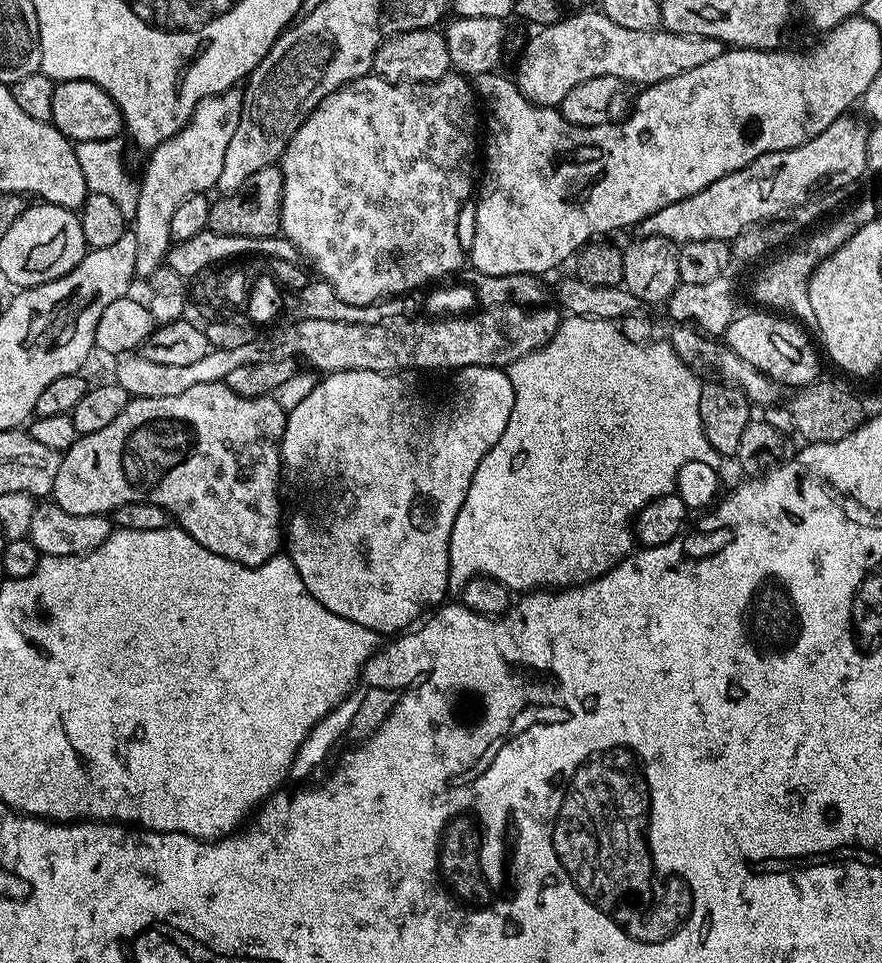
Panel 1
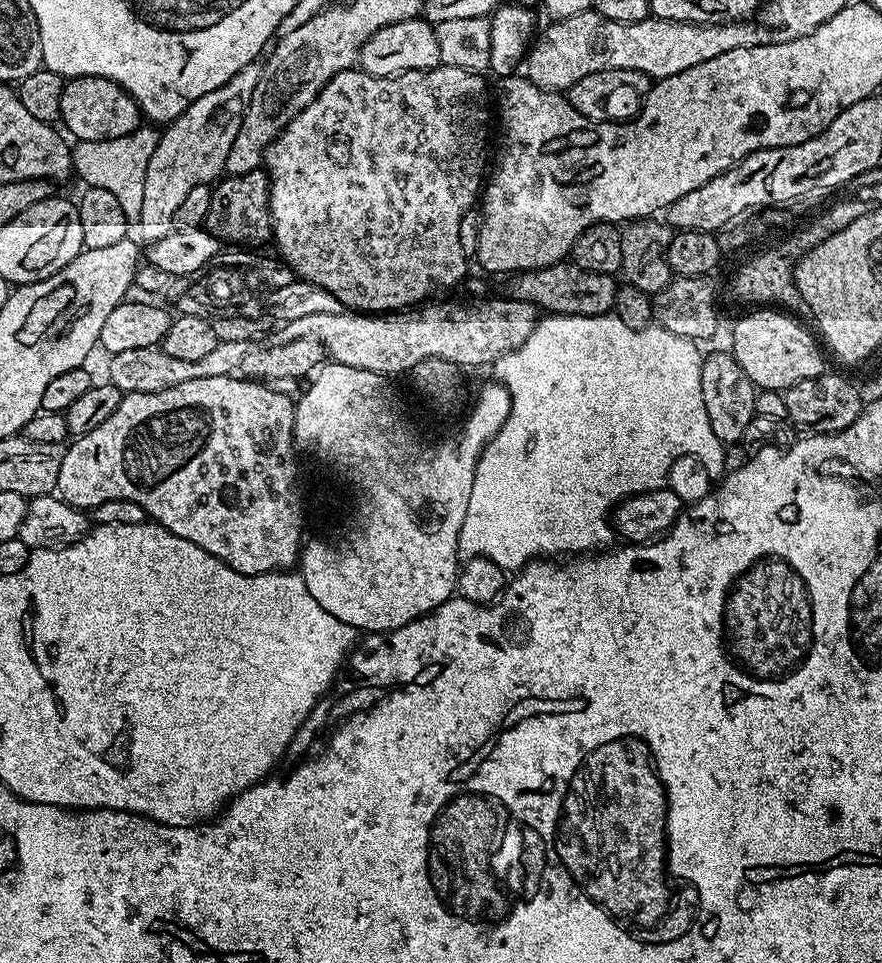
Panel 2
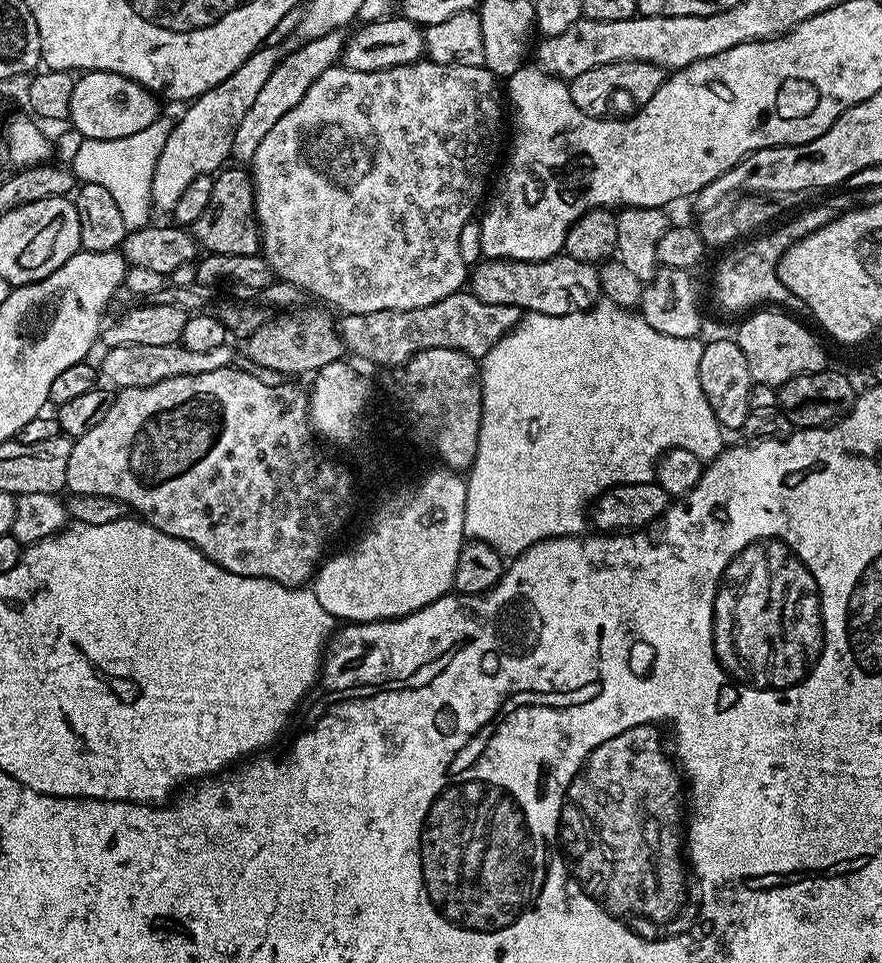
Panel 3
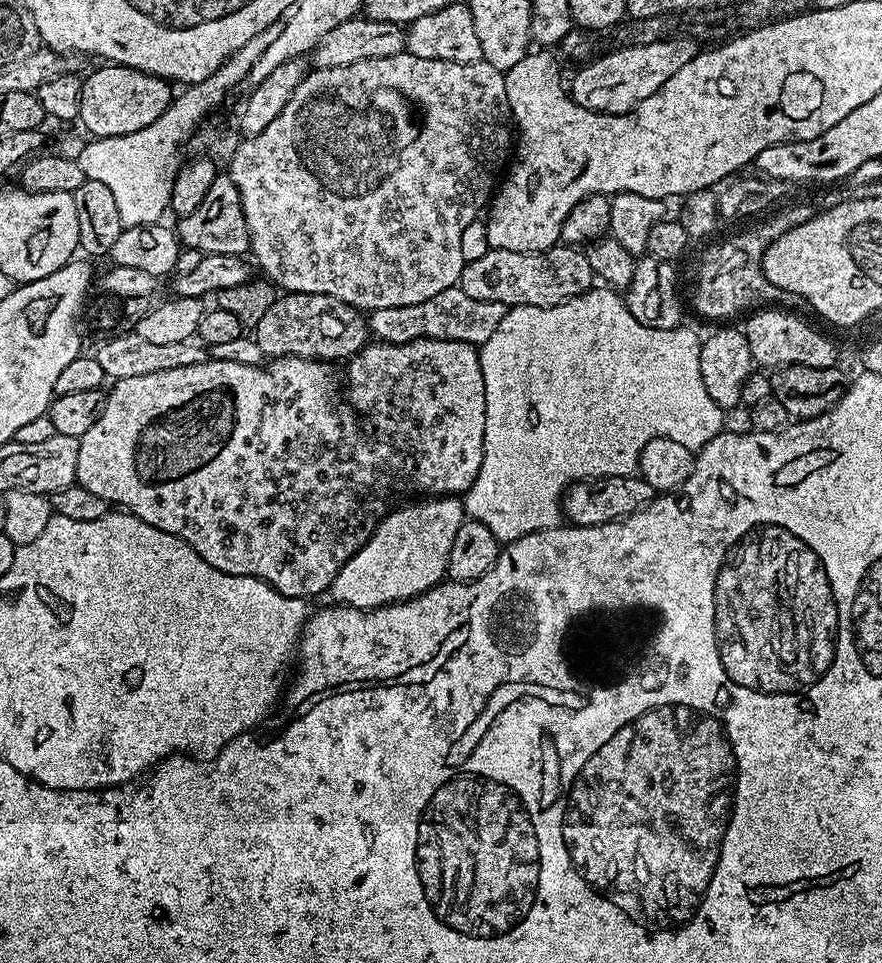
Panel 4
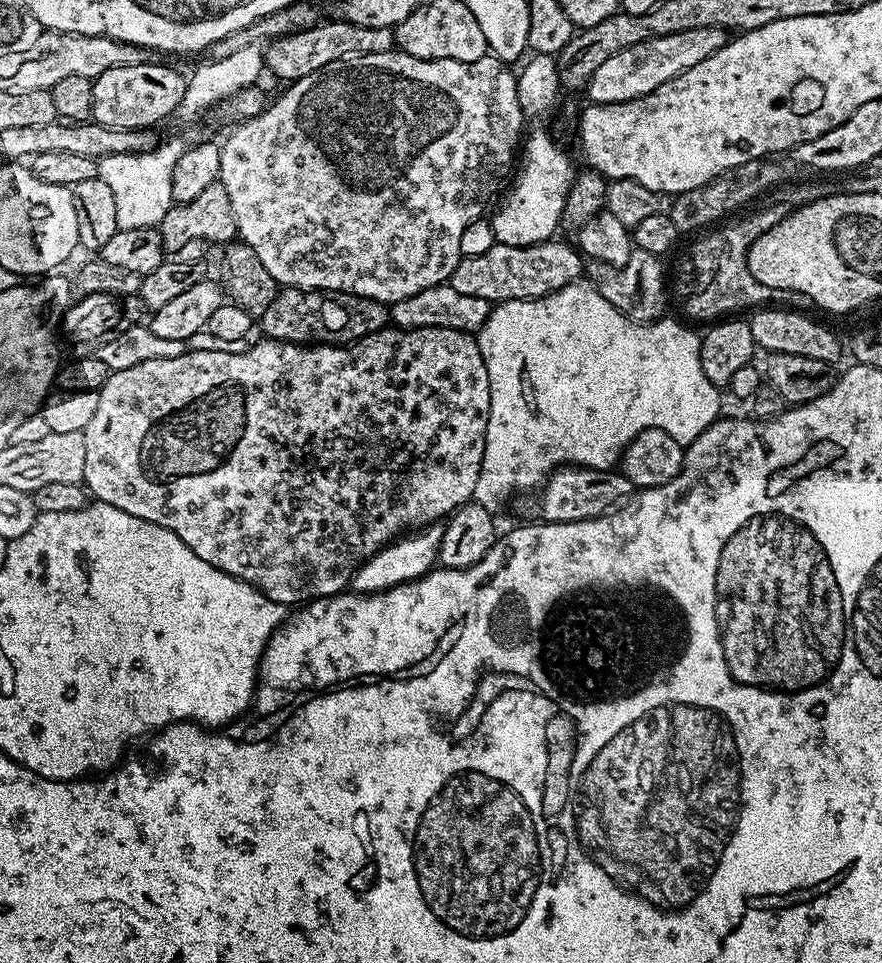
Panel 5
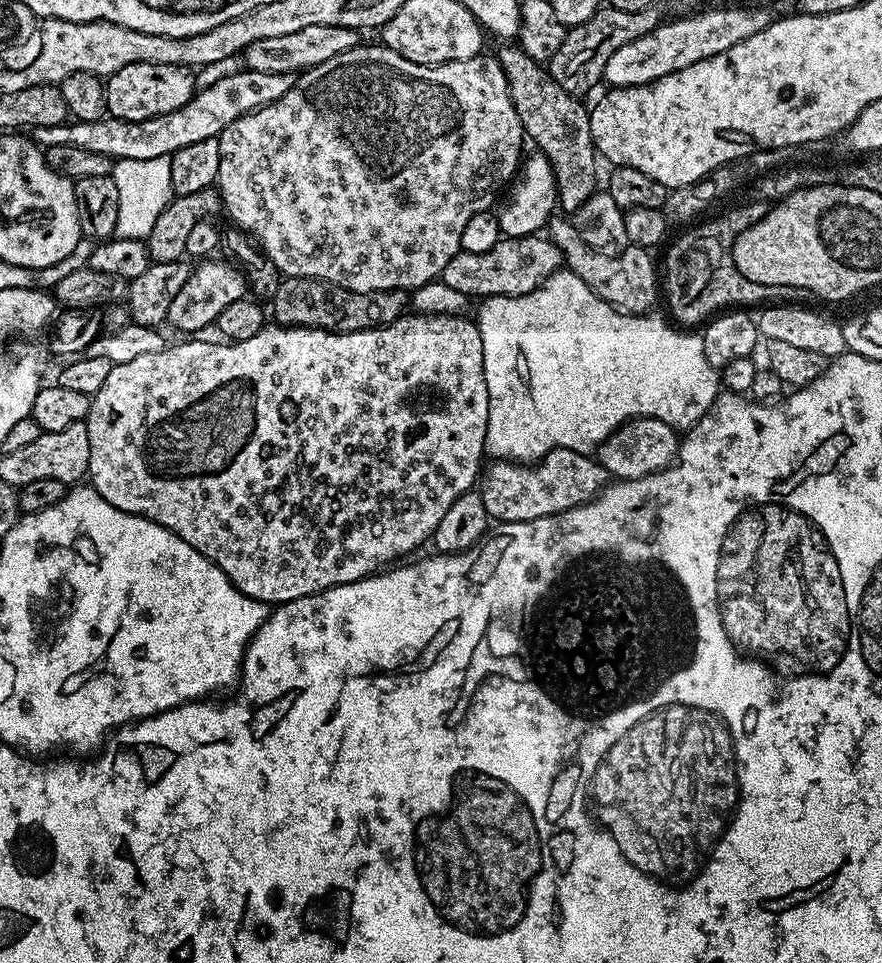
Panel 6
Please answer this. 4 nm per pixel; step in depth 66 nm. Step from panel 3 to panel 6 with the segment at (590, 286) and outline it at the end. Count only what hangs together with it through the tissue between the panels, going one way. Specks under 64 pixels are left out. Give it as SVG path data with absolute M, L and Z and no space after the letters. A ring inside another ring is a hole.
M547 235L510 236L501 238L490 250L482 254L460 251L446 262L439 279L446 286L466 294L469 298L487 298L489 296L521 296L530 294L546 282L554 273L561 271L564 256L549 240Z

